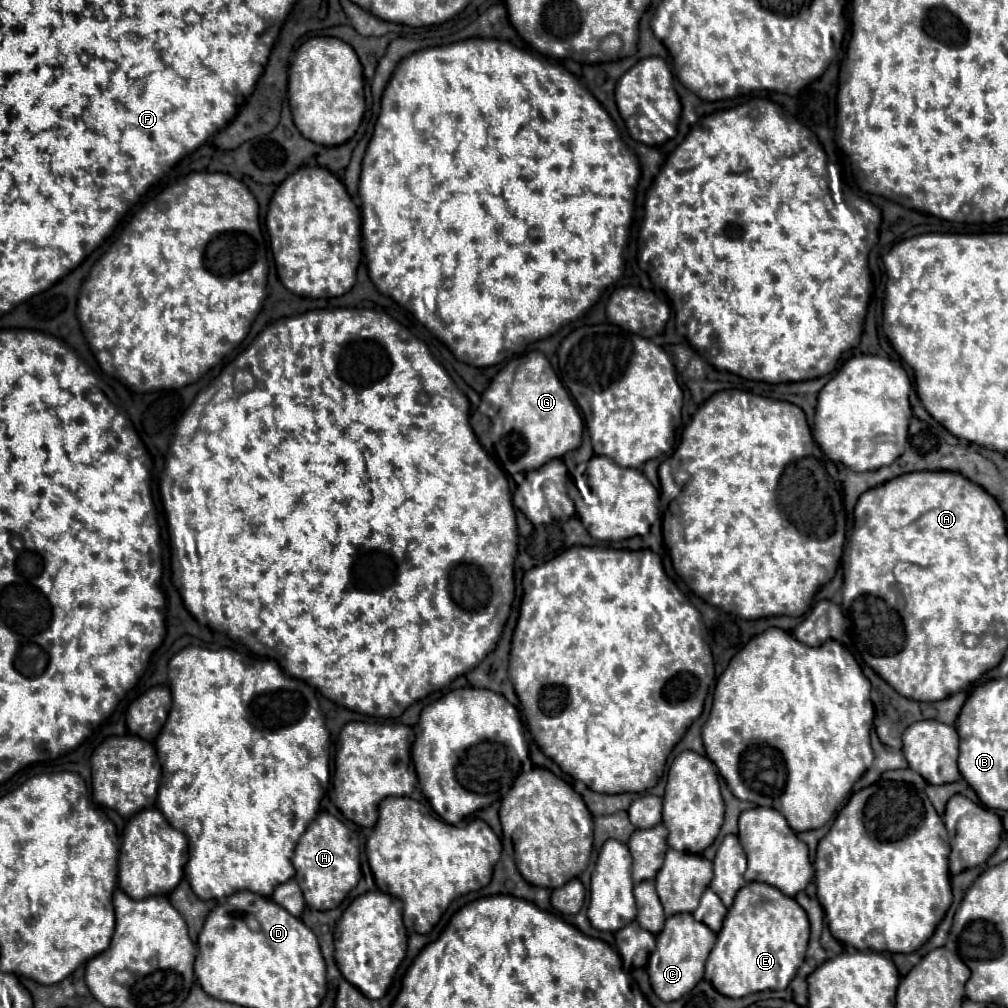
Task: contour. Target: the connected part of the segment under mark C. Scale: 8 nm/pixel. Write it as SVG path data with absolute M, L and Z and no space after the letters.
M678 913L666 919L662 933L656 935L656 948L651 954L647 973L654 993L662 1001L674 1001L686 995L704 975L704 963L714 947L716 935L704 925L694 921L690 913Z

